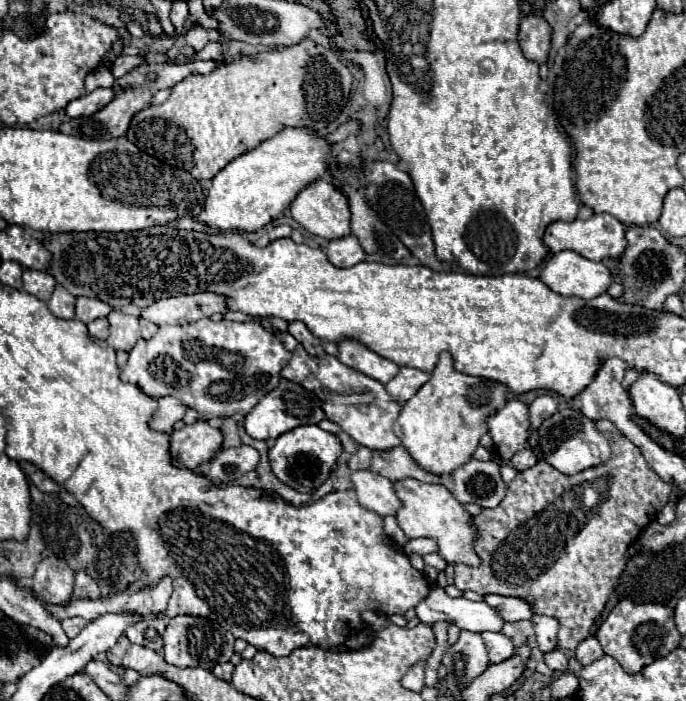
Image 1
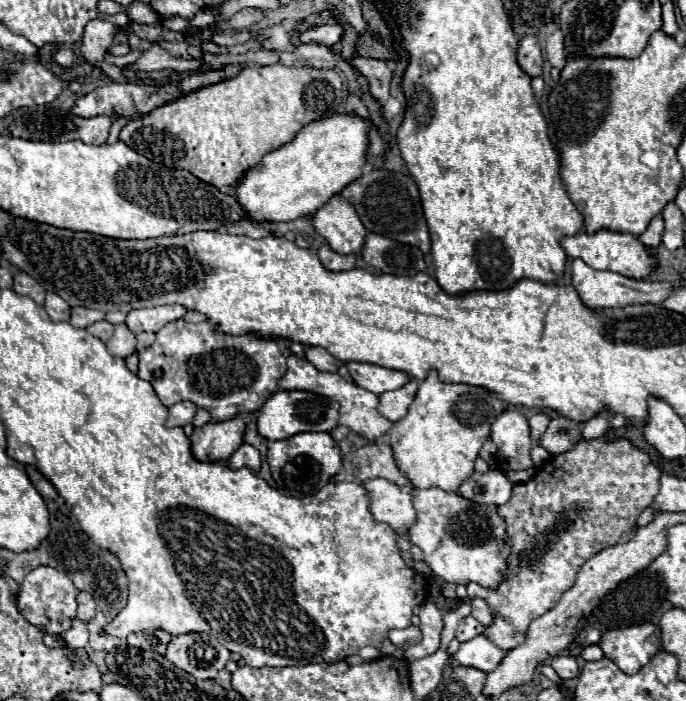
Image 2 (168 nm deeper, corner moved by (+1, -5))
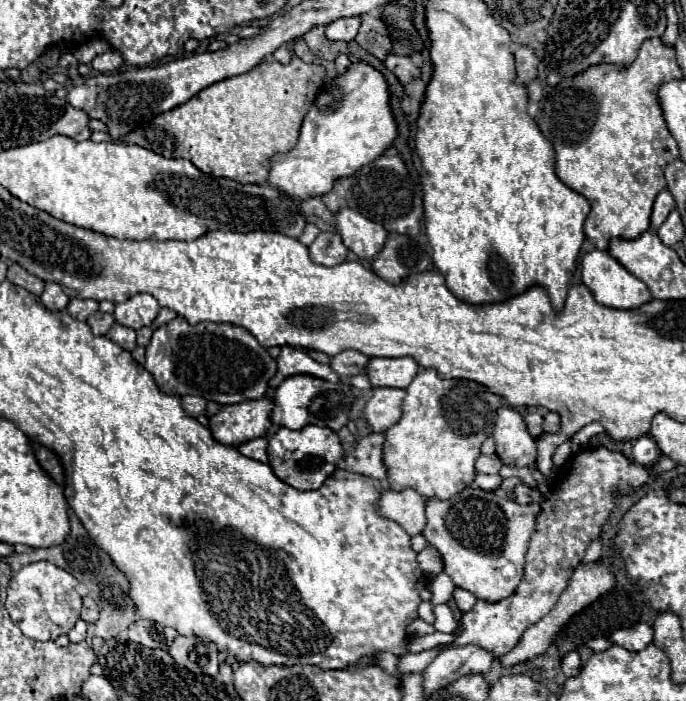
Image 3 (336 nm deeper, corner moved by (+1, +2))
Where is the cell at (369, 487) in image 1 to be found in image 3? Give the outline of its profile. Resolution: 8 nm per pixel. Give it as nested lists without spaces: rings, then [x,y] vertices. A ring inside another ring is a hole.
[[[408,488],[402,492],[384,490],[380,498],[380,514],[398,522],[410,536],[422,534],[426,526],[426,498],[422,498],[416,490]]]

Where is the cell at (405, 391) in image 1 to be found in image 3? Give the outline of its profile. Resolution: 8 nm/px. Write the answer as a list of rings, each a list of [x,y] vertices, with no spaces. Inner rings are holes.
[[[374,388],[374,394],[364,408],[372,432],[386,432],[400,420],[404,396],[406,392],[400,388]]]

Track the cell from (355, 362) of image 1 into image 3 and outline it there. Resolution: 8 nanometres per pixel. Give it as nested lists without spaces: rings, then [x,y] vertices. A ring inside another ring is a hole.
[[[410,356],[372,358],[366,370],[372,386],[390,386],[390,388],[408,388],[416,372],[418,372],[418,364]]]

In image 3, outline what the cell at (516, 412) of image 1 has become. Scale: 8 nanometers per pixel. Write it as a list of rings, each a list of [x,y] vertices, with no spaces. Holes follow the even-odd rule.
[[[504,406],[498,410],[494,426],[496,454],[506,466],[530,466],[536,460],[536,442],[528,434],[522,414],[516,408]]]

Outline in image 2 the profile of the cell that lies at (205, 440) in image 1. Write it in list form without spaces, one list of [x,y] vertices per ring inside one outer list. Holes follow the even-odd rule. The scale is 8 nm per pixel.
[[[238,415],[236,419],[220,421],[220,423],[206,423],[196,427],[190,441],[192,441],[192,455],[202,461],[226,461],[236,447],[242,445],[244,435],[244,417]]]

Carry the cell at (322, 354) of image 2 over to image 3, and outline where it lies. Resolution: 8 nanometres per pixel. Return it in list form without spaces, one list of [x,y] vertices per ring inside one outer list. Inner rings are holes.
[[[344,350],[340,354],[336,354],[332,358],[330,368],[340,376],[340,378],[350,378],[354,374],[364,374],[366,372],[366,364],[368,364],[370,356],[356,352],[356,350]]]

